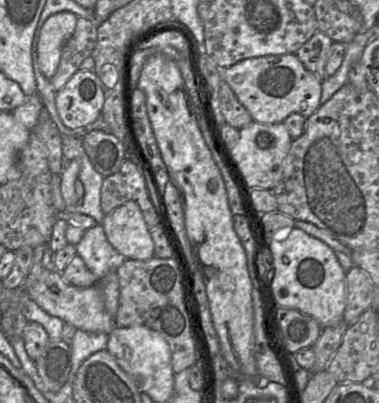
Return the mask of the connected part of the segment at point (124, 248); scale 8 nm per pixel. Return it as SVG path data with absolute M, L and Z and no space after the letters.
M128 201L104 216L102 221L107 240L112 247L128 260L146 261L154 257L154 243L137 203Z

